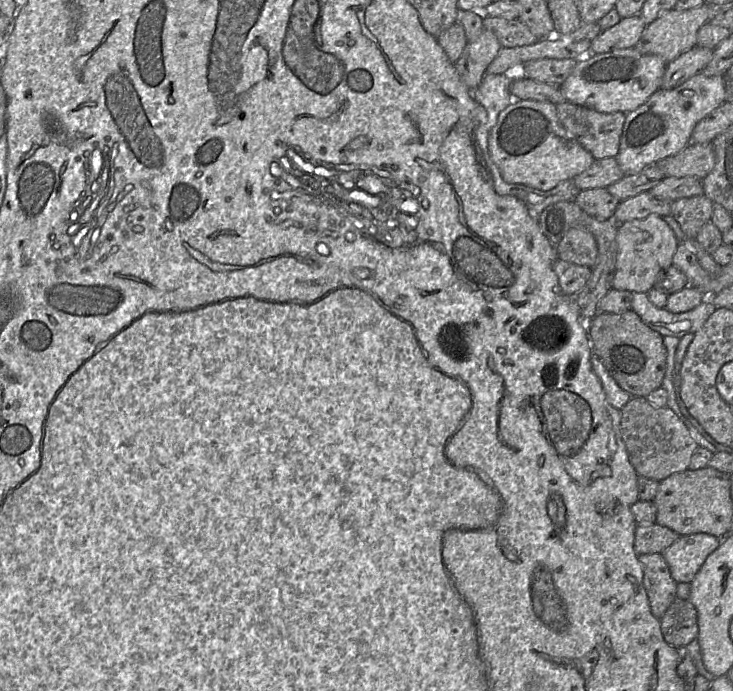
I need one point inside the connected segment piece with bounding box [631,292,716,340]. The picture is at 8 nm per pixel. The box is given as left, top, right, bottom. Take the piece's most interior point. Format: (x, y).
(661, 320)

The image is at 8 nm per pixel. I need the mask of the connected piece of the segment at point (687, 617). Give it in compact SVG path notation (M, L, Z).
M675 598L659 621L665 642L681 652L698 638L697 611L689 600Z

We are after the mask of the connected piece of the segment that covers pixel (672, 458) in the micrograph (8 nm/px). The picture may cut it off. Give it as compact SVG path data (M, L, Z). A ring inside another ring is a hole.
M631 397L620 410L620 416L621 437L638 476L661 482L672 474L689 469L698 444L670 408L654 407L644 397Z

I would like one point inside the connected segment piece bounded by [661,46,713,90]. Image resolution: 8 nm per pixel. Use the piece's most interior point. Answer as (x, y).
(692, 62)

